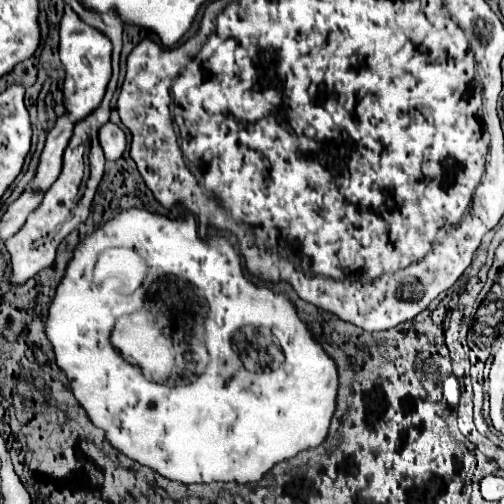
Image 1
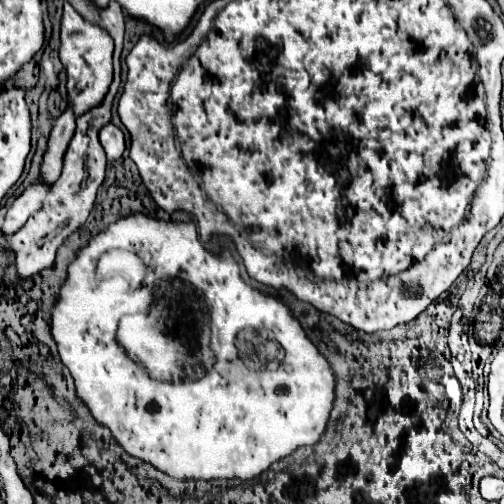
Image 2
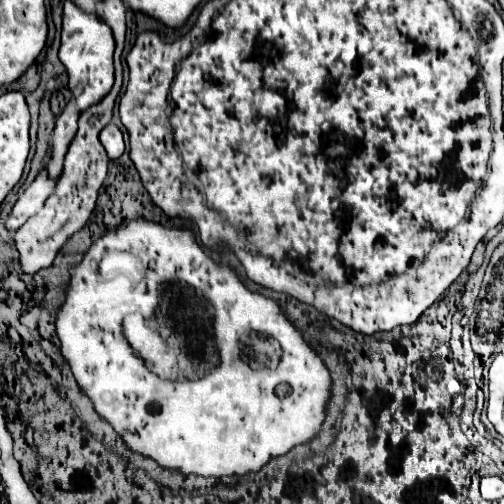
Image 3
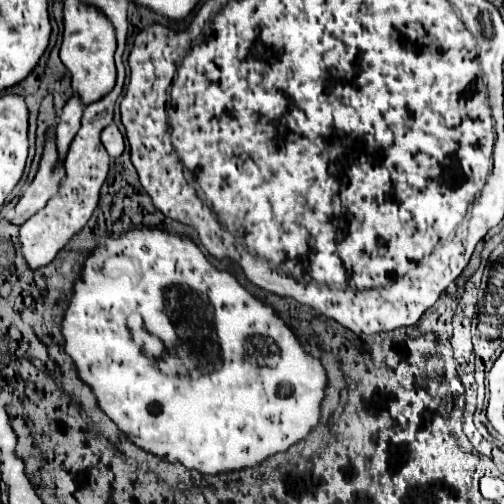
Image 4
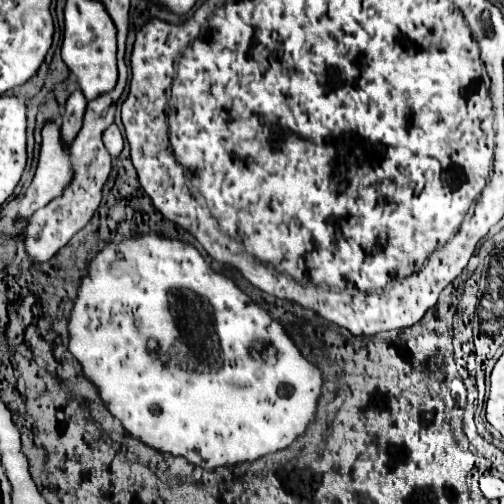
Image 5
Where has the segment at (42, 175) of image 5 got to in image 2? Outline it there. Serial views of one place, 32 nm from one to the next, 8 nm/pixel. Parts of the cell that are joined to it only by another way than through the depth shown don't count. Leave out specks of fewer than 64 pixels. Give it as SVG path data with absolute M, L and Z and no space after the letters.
M36 180L34 184L30 184L10 206L2 222L2 232L10 236L16 230L20 230L22 224L40 210L40 204L44 202L44 196L48 196L48 192L50 192L50 184L44 184L44 180Z

